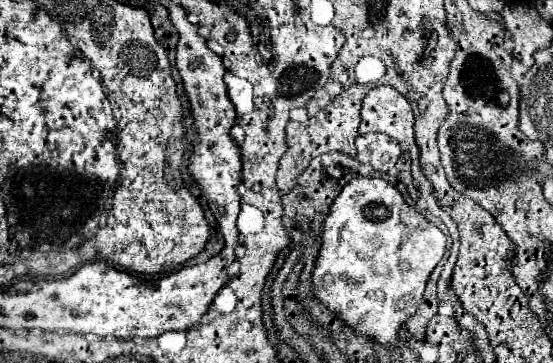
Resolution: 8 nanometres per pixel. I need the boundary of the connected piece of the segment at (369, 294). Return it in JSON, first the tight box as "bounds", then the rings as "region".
{"bounds":[312,177,446,347],"region":[[[372,177],[352,179],[334,199],[330,215],[324,221],[322,247],[312,277],[314,293],[330,311],[350,325],[354,333],[374,337],[378,343],[392,347],[398,341],[398,329],[404,327],[406,319],[416,313],[426,281],[444,257],[444,249],[446,235],[410,207],[394,183]]]}

